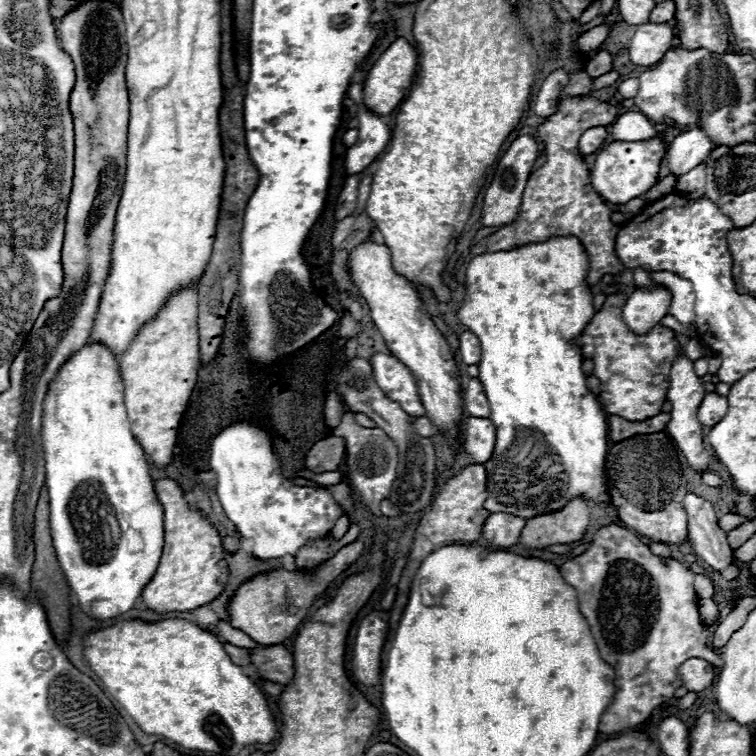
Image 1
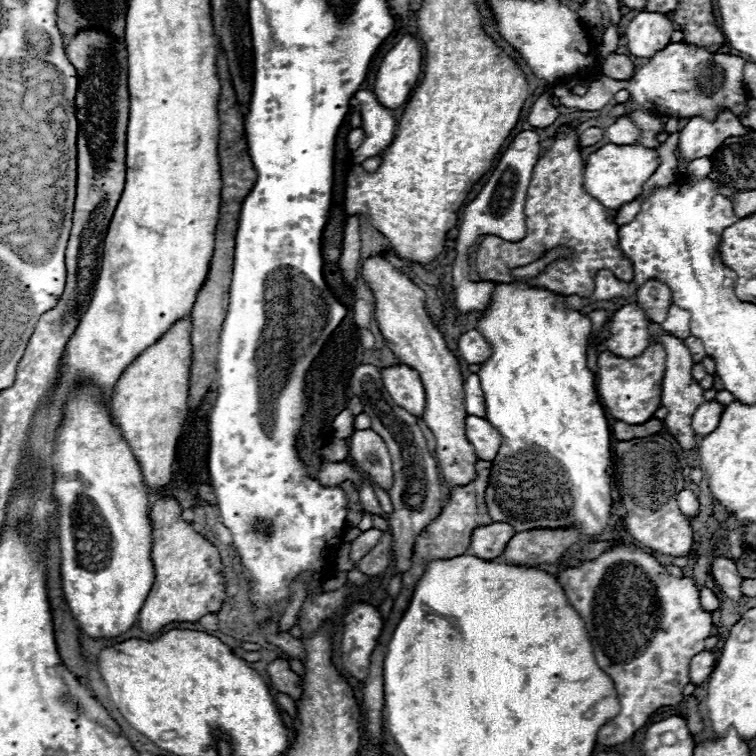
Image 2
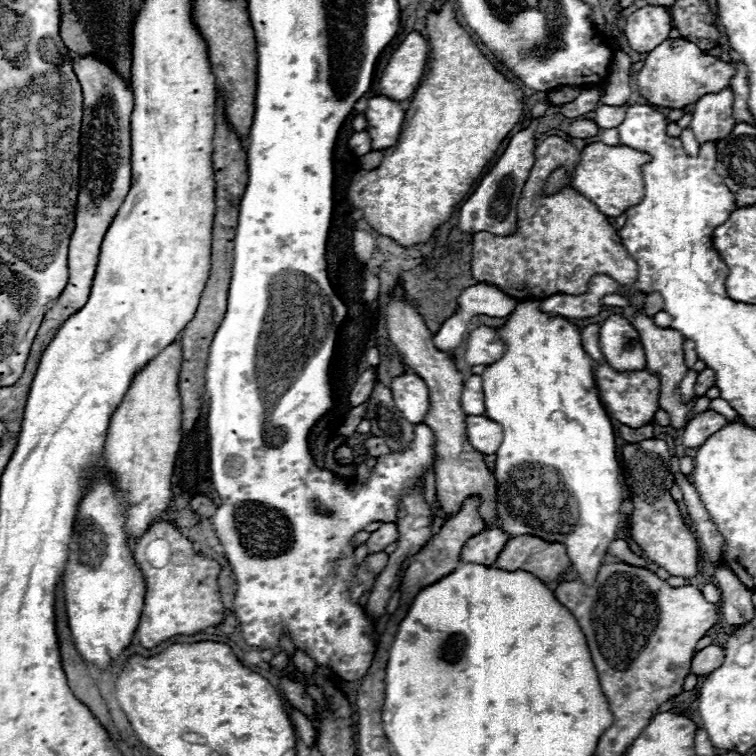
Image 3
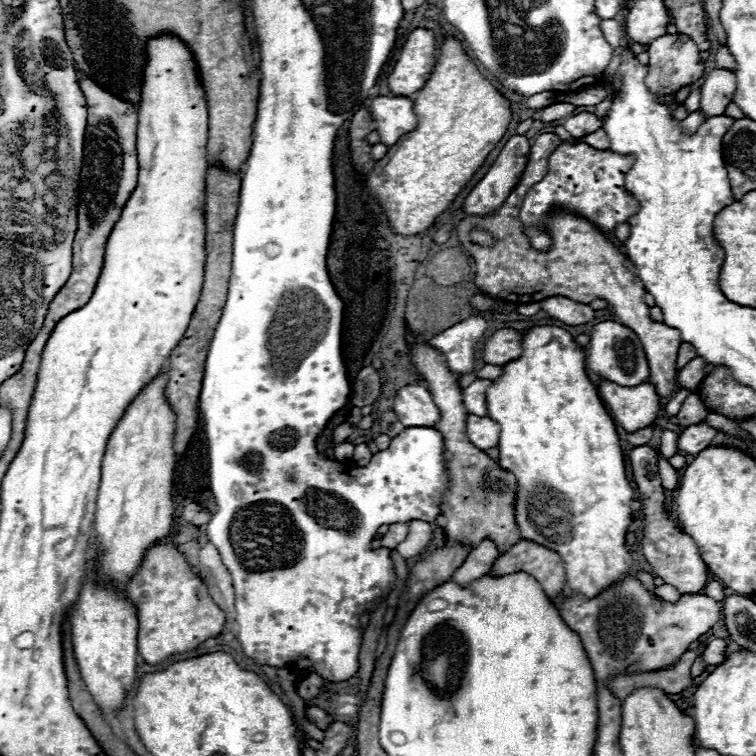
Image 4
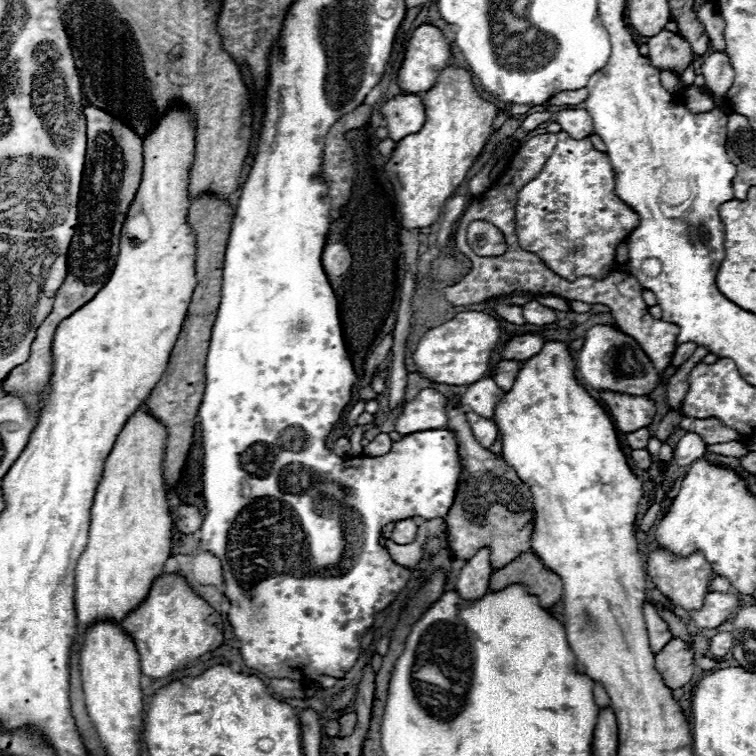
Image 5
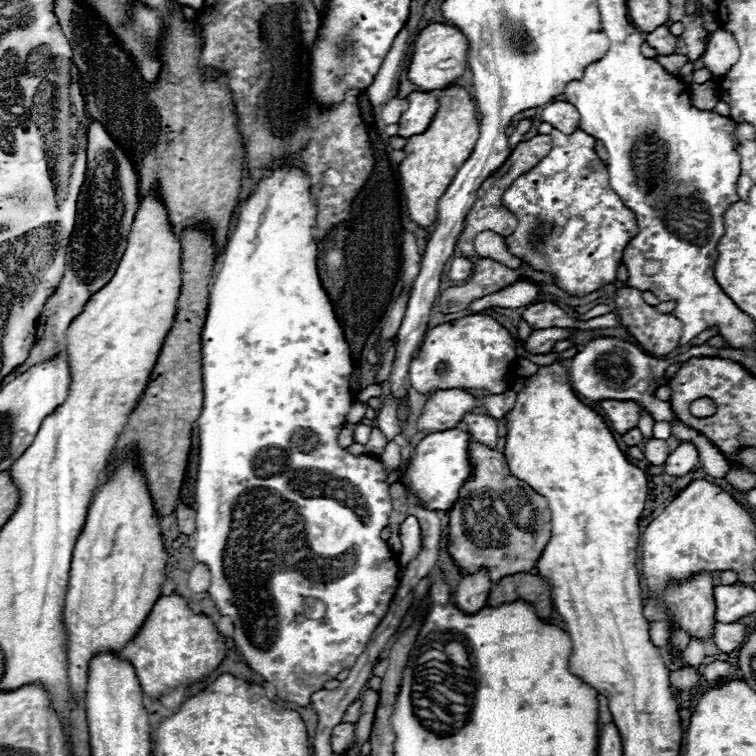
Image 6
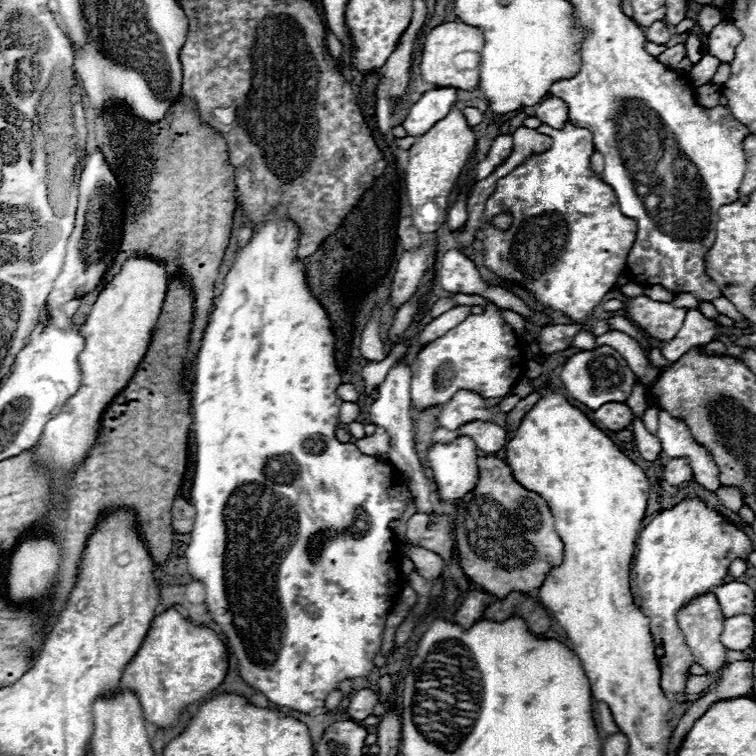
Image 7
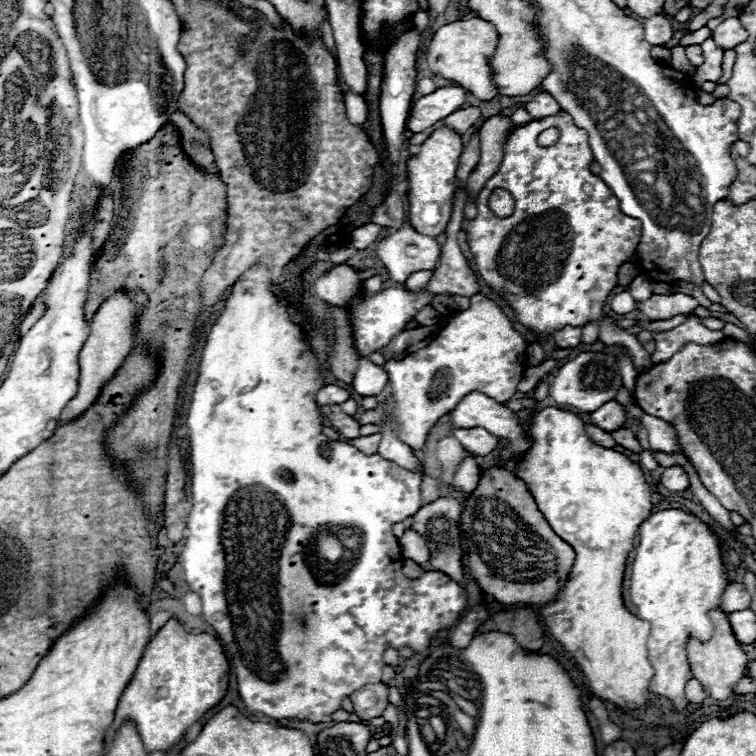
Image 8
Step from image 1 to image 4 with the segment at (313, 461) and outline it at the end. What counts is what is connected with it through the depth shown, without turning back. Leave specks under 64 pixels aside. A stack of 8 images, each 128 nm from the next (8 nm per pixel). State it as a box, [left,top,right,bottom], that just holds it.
[334,442,354,462]

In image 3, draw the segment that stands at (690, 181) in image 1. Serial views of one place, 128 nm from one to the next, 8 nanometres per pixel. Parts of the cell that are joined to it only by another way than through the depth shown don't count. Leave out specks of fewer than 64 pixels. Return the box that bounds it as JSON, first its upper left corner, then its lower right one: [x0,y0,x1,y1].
[680,126,698,156]

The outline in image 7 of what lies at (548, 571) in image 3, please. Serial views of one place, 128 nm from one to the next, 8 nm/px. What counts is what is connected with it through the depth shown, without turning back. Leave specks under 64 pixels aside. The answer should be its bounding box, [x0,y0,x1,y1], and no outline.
[482,592,550,636]

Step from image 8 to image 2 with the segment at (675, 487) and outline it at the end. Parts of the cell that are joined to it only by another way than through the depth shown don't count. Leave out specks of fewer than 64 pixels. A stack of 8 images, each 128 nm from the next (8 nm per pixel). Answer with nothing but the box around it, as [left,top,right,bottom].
[692,402,724,436]

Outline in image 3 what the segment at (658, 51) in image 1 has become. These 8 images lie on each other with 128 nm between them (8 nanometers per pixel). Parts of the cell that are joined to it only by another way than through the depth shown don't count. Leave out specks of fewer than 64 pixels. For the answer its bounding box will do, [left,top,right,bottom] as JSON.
[624,4,672,52]

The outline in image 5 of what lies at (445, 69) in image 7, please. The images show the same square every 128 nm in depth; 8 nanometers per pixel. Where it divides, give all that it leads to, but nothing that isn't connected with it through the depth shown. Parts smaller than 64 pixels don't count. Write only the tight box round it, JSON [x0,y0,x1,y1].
[398,24,450,94]

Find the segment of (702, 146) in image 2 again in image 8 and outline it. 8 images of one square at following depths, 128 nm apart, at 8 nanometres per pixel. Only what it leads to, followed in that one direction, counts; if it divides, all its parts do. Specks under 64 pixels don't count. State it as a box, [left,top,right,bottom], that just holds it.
[712,16,748,50]

